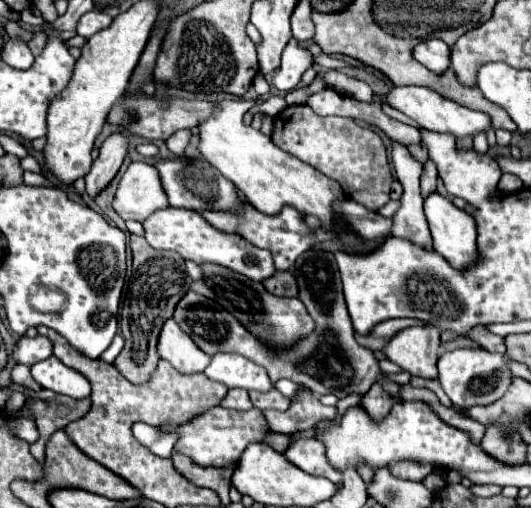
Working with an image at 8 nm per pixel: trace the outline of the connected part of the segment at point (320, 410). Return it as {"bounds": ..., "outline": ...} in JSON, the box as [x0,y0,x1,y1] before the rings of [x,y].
{"bounds":[264,386,336,434],"outline":[[[300,386],[300,390],[296,392],[296,398],[292,398],[292,404],[286,412],[266,410],[264,416],[272,432],[292,434],[292,432],[300,432],[316,426],[322,418],[334,418],[336,408],[322,404],[312,390],[308,390],[306,386]]]}

